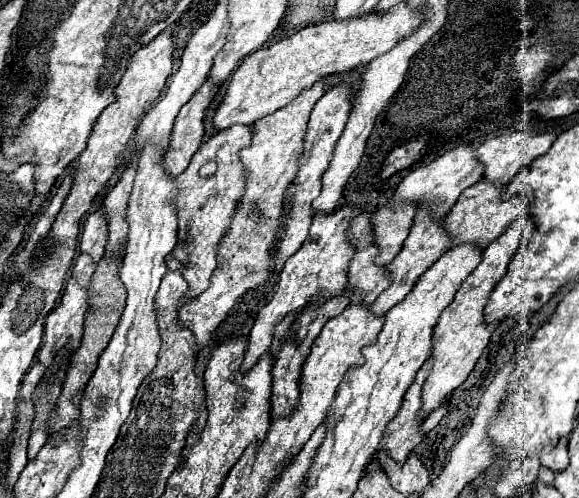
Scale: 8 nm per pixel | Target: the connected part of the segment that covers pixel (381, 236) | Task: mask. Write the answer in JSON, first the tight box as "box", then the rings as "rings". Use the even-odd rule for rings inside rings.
{"box":[373,201,415,265],"rings":[[[399,201],[399,205],[389,203],[373,215],[375,243],[379,245],[379,257],[375,261],[379,265],[387,265],[395,259],[395,255],[403,247],[403,241],[409,235],[413,217],[415,205],[407,205],[407,201]]]}

